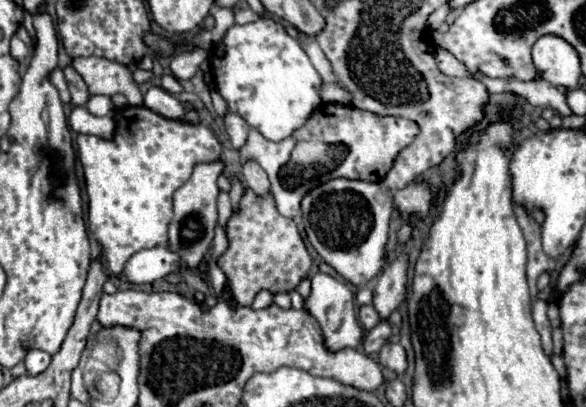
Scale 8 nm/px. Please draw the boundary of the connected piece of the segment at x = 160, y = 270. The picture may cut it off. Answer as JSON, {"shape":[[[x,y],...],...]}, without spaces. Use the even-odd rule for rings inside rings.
{"shape":[[[156,246],[136,252],[126,262],[122,276],[134,284],[146,284],[180,272],[182,268],[184,266],[180,264],[180,256],[176,256],[176,252],[172,252],[168,246]]]}

